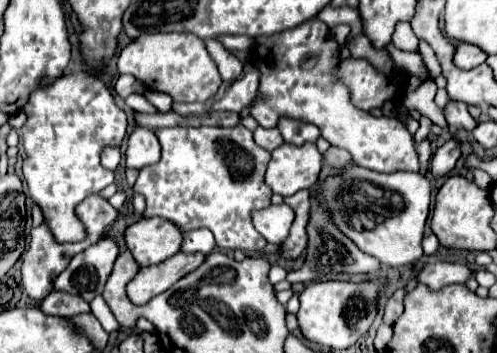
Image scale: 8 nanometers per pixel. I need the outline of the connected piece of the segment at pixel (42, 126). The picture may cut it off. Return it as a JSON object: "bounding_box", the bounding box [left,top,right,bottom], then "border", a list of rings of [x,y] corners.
{"bounding_box":[21,71,127,243],"border":[[[85,71],[65,73],[59,79],[53,79],[49,85],[37,87],[31,93],[31,99],[23,105],[23,111],[27,115],[27,121],[21,129],[27,153],[27,159],[23,161],[23,175],[29,185],[29,195],[43,209],[43,217],[59,243],[83,241],[87,231],[75,215],[75,205],[81,203],[87,195],[97,193],[113,183],[113,171],[103,169],[99,163],[99,153],[107,145],[121,145],[127,133],[127,115],[115,105],[113,95],[103,85],[103,81],[87,75]]]}

